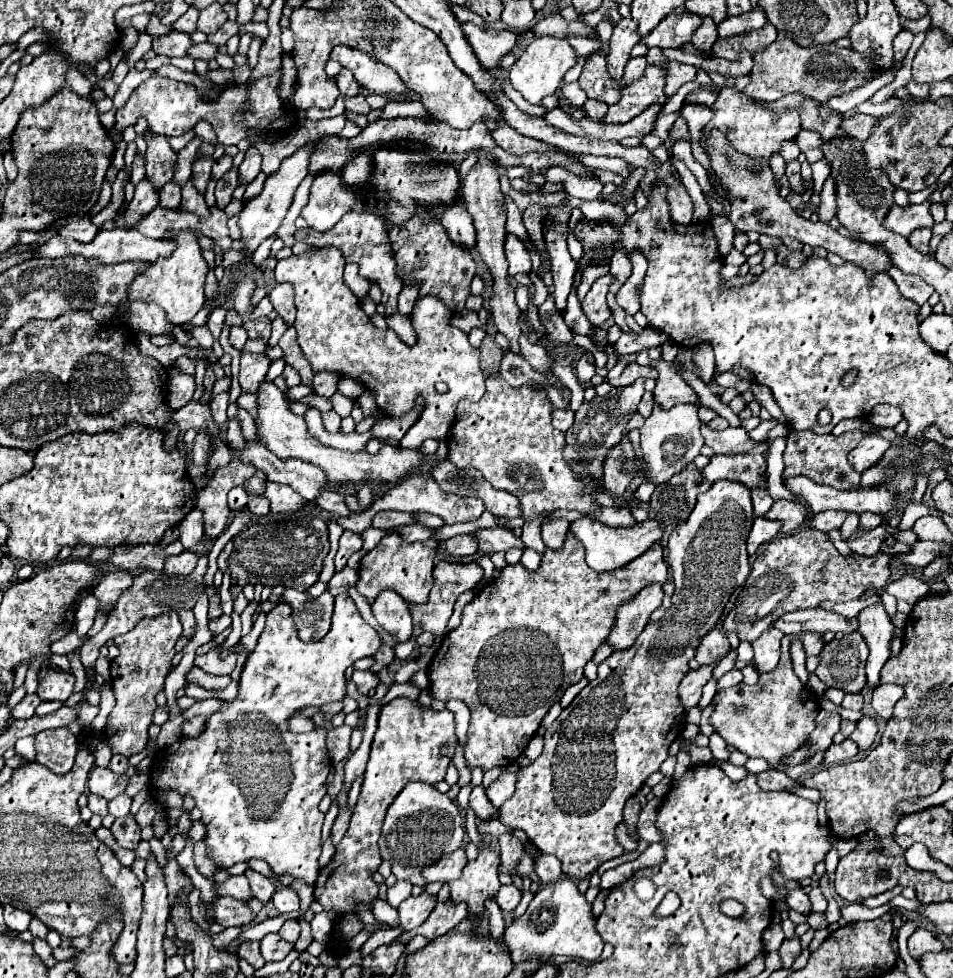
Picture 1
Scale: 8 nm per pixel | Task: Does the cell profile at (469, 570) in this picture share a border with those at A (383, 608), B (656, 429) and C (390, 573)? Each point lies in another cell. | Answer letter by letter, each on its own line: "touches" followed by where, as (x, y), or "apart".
A: touches (412, 625)
B: apart
C: touches (429, 590)

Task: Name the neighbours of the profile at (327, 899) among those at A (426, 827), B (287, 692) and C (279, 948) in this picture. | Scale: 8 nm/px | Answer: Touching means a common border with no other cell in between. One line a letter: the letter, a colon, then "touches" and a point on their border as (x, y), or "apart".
A: touches (388, 809)
B: touches (317, 875)
C: apart

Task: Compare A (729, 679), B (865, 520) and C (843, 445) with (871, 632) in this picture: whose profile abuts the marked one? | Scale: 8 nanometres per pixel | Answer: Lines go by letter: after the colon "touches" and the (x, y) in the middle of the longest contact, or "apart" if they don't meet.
A: apart
B: apart
C: apart

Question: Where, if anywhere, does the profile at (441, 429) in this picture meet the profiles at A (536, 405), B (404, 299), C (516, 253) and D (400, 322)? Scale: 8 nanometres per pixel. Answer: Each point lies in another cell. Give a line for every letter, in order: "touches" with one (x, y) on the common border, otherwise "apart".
A: touches (467, 399)
B: touches (413, 307)
C: apart
D: touches (401, 339)

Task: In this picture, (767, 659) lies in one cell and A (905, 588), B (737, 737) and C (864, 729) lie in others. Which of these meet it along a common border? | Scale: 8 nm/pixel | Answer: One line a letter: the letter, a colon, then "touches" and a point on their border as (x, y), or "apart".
A: apart
B: touches (779, 658)
C: apart

